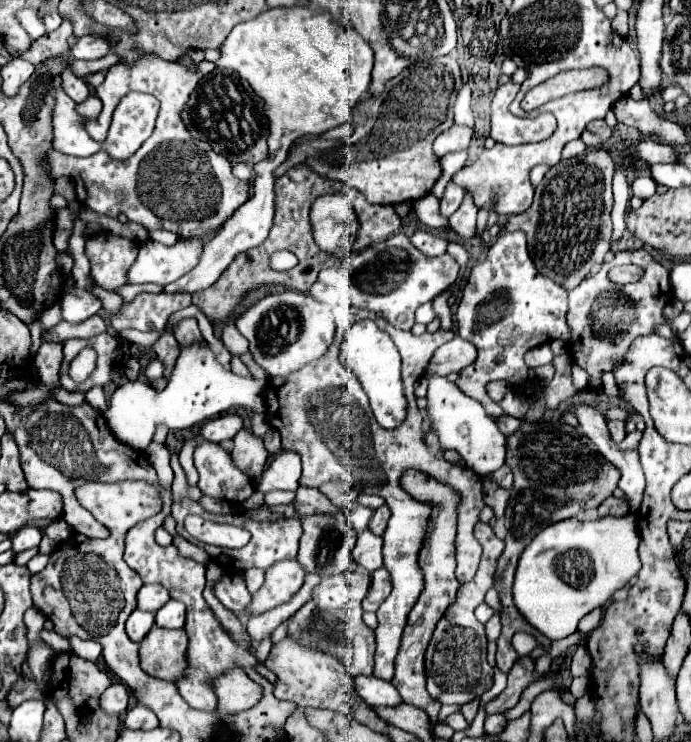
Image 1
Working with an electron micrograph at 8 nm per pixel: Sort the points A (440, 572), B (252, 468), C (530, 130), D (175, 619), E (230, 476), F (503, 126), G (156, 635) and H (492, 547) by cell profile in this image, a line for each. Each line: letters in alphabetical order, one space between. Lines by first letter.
A
B
C F
D
E
G
H

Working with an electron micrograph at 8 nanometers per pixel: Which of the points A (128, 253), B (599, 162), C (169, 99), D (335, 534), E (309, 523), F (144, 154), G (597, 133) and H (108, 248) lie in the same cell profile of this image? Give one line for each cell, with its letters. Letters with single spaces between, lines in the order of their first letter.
A H
B
C F
D E
G

